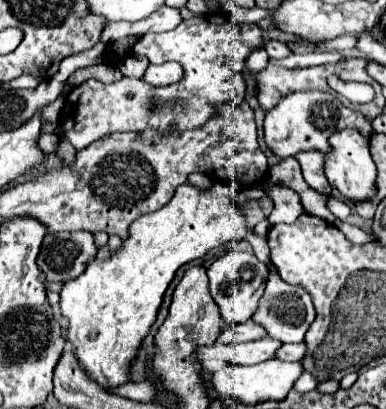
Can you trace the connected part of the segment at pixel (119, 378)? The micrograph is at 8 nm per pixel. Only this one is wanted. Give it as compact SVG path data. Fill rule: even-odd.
M182 184L172 200L150 214L144 214L142 218L134 220L130 226L130 236L126 242L122 242L120 250L112 254L110 260L98 262L94 260L78 278L72 278L64 282L60 290L60 312L64 318L68 318L68 328L66 328L66 338L74 344L74 354L86 372L90 380L94 380L102 390L110 392L116 386L128 384L130 380L130 368L138 356L138 348L146 334L150 332L150 326L156 320L158 308L162 304L162 296L172 282L176 270L196 258L202 258L208 250L232 242L232 240L242 240L246 238L254 254L260 262L268 264L268 244L264 238L256 238L248 228L242 218L242 212L238 204L232 200L234 190L224 184L214 184L210 190L202 192L190 184Z

